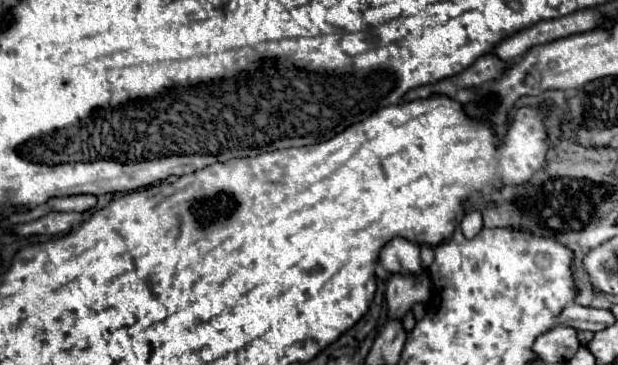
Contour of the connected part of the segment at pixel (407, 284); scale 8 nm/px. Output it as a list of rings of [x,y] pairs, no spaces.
[[[429,274],[417,276],[393,276],[387,282],[387,318],[403,320],[405,314],[413,308],[415,302],[427,302],[431,296],[431,278]]]

